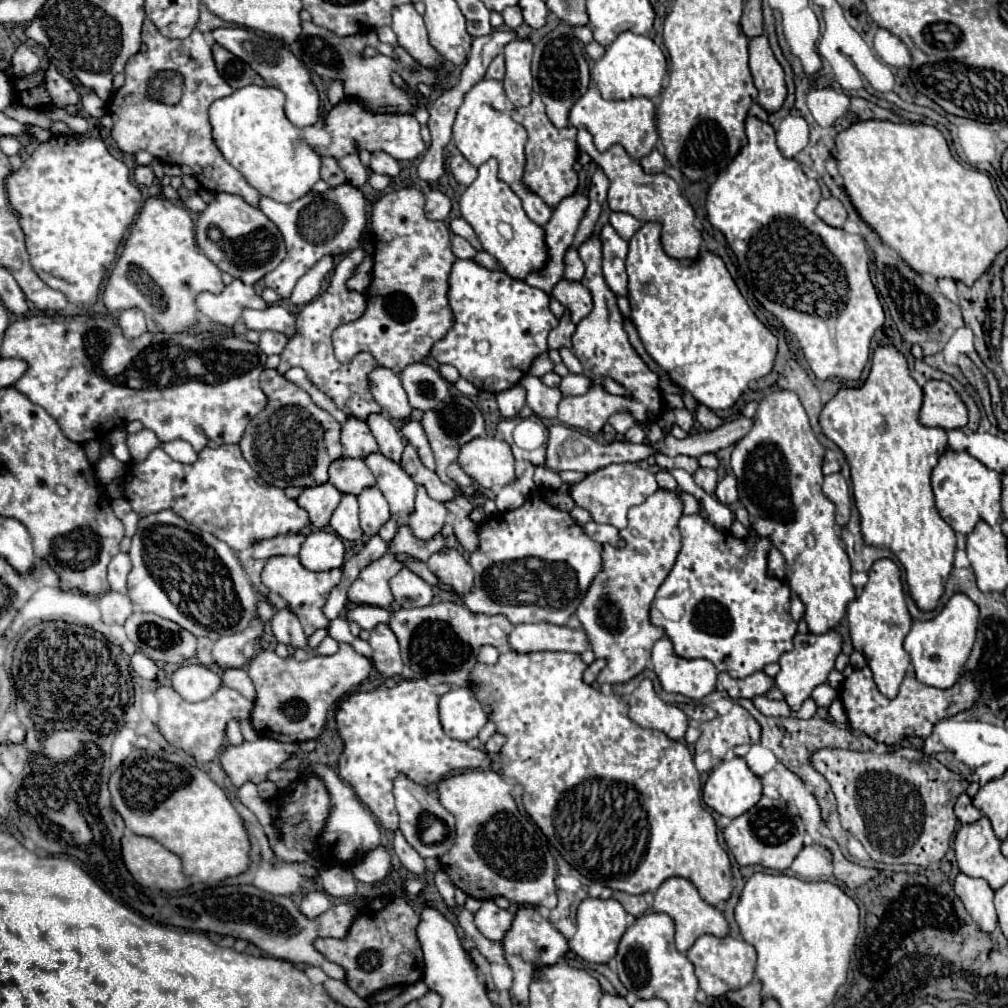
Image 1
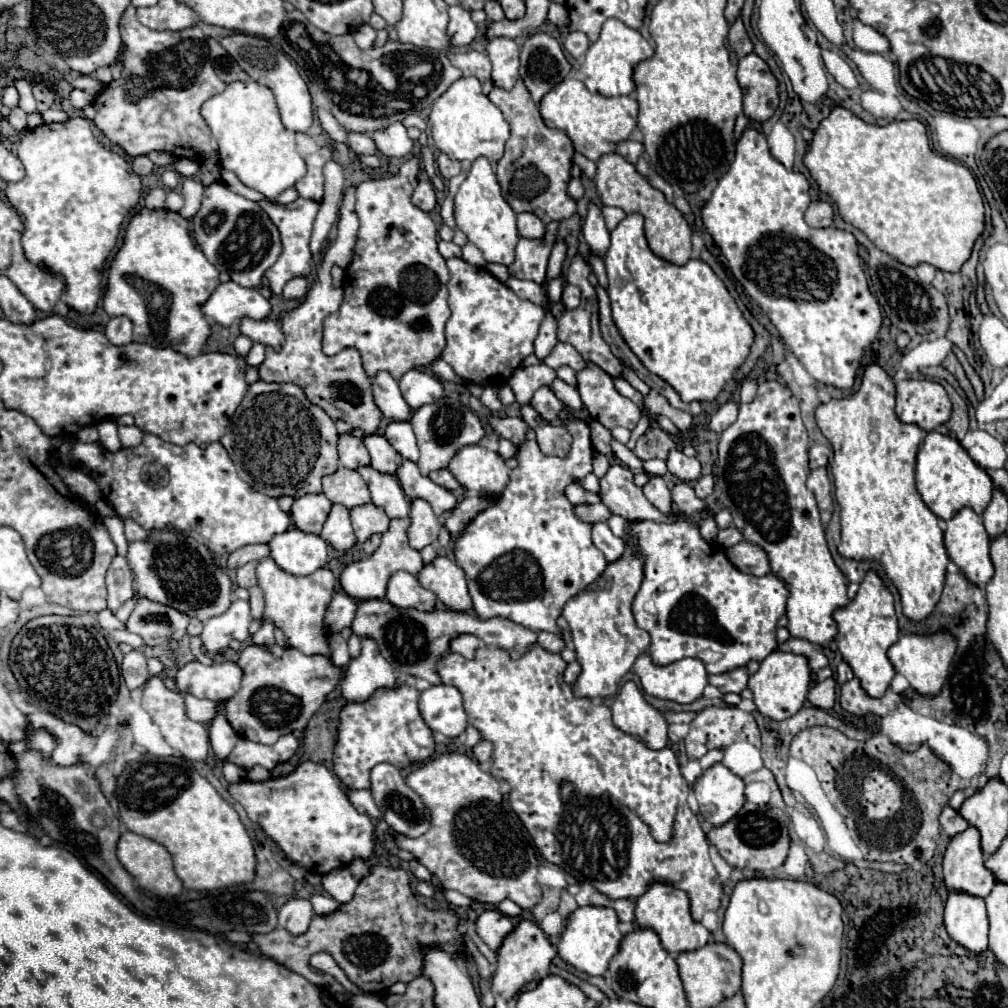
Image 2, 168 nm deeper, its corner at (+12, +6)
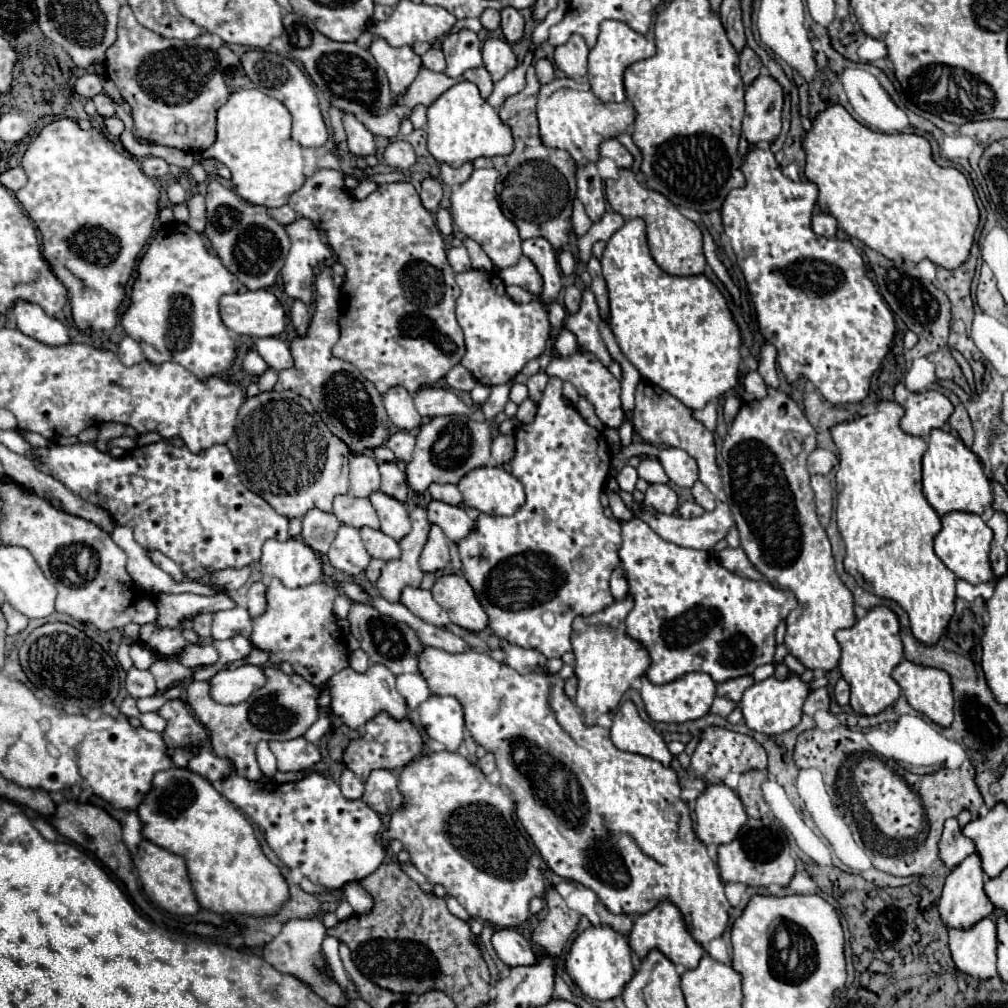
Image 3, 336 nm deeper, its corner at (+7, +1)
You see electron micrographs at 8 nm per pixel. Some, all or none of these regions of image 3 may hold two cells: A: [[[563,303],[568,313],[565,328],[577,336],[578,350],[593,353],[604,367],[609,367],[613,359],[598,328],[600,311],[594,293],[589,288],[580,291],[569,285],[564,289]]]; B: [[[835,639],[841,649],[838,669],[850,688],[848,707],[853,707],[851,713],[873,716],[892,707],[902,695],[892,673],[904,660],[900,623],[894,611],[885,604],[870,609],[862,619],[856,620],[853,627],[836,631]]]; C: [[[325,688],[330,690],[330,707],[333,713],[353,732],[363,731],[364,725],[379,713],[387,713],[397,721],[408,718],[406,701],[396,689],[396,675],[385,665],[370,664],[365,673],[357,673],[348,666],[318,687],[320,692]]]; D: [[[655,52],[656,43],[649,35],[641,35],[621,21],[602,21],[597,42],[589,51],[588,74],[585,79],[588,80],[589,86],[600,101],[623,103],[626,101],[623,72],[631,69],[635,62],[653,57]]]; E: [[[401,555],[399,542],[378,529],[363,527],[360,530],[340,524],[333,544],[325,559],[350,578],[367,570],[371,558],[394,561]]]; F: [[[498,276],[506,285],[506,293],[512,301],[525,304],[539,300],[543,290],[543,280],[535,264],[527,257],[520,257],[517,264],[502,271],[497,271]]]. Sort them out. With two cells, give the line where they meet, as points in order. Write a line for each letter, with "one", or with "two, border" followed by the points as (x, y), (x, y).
A: two, border (582, 291), (579, 307), (574, 313), (568, 314)
B: one
C: one
D: one
E: two, border (360, 530), (359, 533), (363, 546), (371, 557)
F: two, border (506, 286), (515, 284), (537, 296)

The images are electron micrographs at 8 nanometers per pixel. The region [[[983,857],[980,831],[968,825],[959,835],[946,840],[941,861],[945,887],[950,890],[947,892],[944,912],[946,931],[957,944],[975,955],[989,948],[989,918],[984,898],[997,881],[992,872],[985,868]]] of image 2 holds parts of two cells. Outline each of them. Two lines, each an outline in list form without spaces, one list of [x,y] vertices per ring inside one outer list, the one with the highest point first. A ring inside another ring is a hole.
[[[968,825],[968,828],[959,835],[948,838],[941,861],[945,887],[951,891],[968,892],[968,895],[981,896],[981,898],[988,896],[997,880],[992,872],[985,868],[983,857],[980,831],[975,826]]]
[[[948,891],[944,925],[948,935],[975,955],[989,948],[989,918],[984,898]]]

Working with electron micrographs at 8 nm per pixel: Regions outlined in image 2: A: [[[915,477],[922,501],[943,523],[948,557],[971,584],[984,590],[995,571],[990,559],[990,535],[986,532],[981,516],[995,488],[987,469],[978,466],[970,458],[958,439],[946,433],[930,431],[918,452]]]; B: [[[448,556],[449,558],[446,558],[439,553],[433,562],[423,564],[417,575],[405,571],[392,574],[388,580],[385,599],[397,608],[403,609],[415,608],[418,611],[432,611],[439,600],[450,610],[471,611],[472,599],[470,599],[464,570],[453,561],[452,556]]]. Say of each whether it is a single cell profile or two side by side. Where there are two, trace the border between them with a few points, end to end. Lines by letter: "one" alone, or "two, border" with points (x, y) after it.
A: two, border (980, 515), (970, 507), (962, 507), (942, 522)
B: two, border (417, 575), (417, 579), (431, 591), (437, 600)

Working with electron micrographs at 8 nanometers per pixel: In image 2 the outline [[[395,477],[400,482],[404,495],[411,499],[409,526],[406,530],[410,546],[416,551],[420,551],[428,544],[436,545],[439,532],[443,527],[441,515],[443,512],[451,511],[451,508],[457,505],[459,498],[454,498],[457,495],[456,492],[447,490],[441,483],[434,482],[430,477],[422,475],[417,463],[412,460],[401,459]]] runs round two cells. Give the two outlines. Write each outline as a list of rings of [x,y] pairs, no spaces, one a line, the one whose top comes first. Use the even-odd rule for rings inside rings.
[[[401,459],[395,477],[400,482],[405,496],[409,499],[426,500],[438,517],[441,517],[443,512],[451,511],[458,503],[459,498],[454,498],[456,492],[447,490],[441,483],[422,475],[417,463],[412,460]]]
[[[411,499],[406,535],[412,548],[420,551],[428,544],[436,545],[442,527],[443,519],[436,516],[429,502]]]

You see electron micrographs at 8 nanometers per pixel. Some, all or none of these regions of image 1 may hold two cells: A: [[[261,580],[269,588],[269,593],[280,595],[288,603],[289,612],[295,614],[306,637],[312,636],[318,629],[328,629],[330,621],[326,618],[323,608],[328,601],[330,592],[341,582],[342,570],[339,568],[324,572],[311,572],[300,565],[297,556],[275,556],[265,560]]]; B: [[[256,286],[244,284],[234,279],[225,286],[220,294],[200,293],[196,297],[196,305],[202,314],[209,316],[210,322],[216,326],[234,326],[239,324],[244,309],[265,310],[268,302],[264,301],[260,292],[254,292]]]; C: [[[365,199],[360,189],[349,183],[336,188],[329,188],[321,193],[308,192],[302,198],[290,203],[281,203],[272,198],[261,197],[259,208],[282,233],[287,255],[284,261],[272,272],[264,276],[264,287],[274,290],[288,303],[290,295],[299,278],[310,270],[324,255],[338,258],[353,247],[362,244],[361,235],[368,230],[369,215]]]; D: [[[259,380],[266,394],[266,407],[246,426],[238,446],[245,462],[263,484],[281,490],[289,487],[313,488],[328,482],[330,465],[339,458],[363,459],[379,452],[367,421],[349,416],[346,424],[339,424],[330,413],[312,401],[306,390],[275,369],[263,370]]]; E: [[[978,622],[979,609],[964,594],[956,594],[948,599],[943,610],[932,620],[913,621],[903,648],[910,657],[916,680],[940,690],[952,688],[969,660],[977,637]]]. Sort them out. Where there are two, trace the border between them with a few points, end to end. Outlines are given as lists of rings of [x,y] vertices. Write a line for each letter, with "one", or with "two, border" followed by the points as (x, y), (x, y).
A: one
B: one
C: one
D: two, border (342, 425), (340, 442), (344, 455)
E: one

